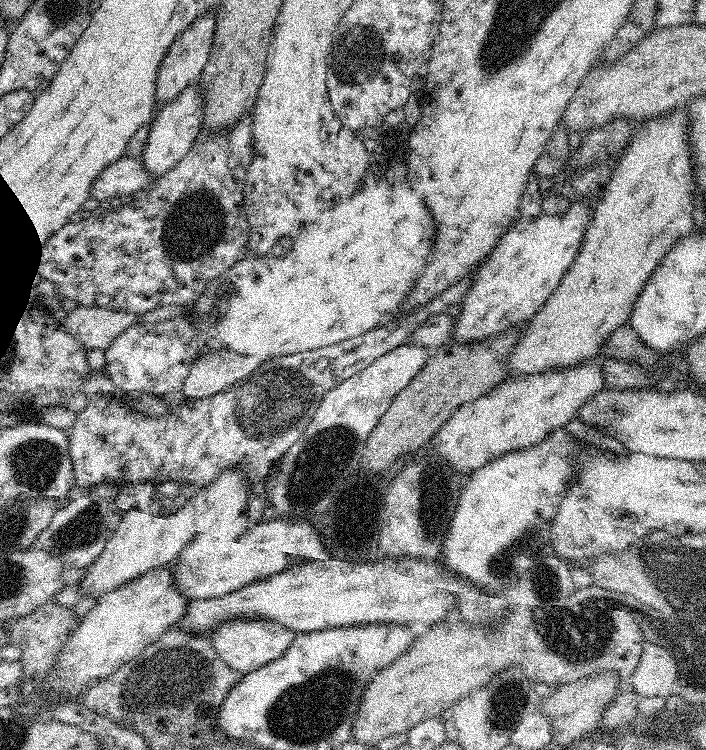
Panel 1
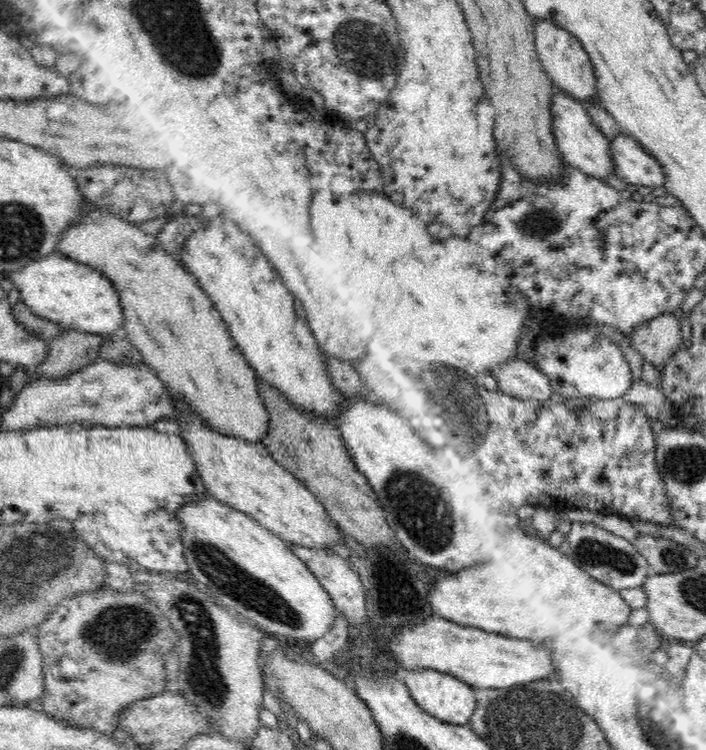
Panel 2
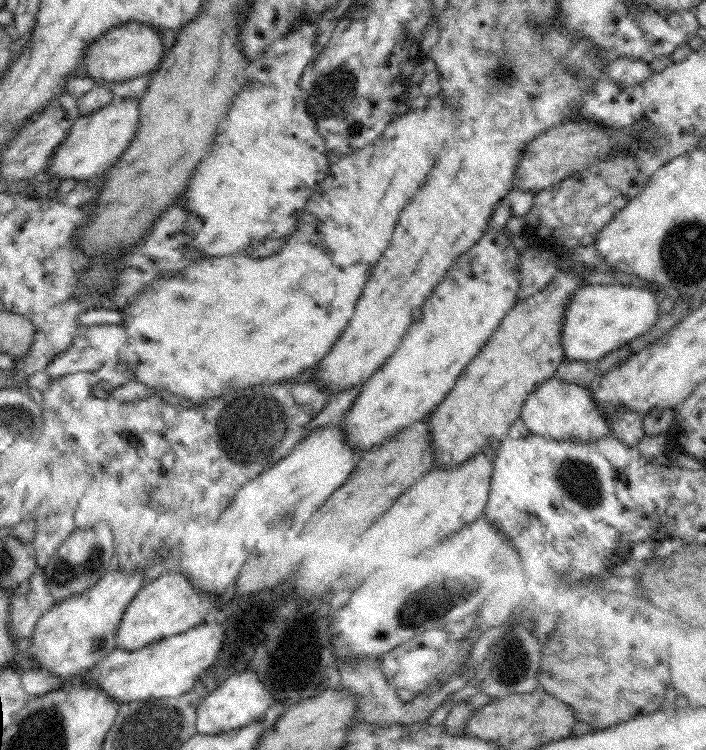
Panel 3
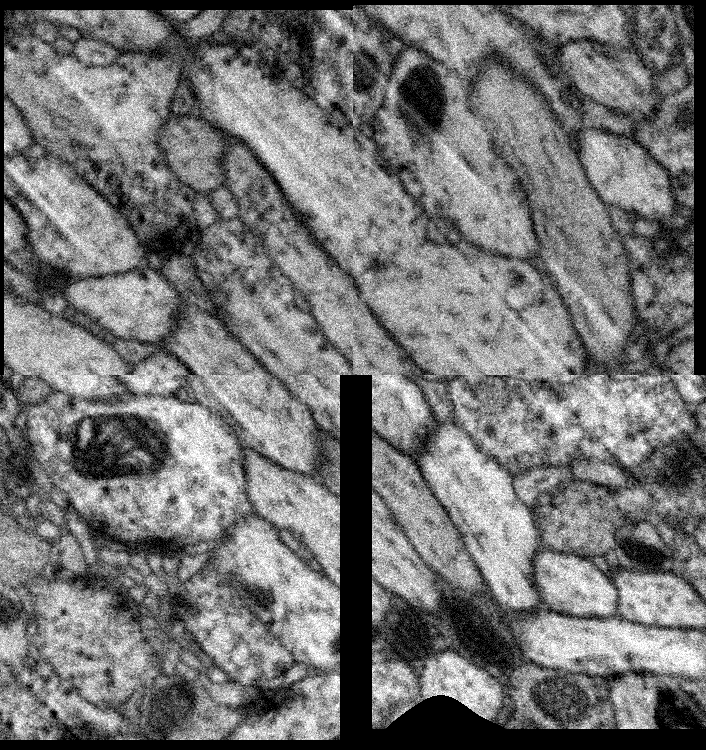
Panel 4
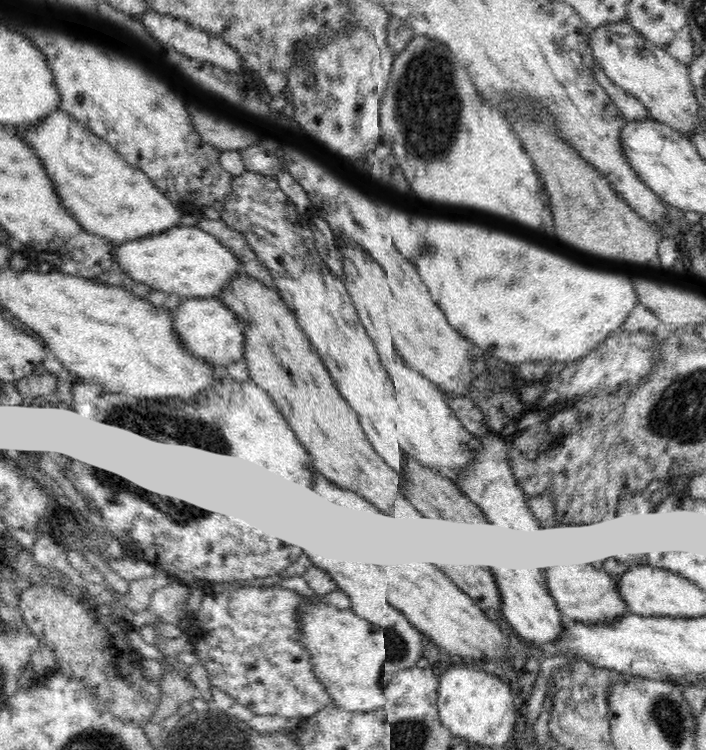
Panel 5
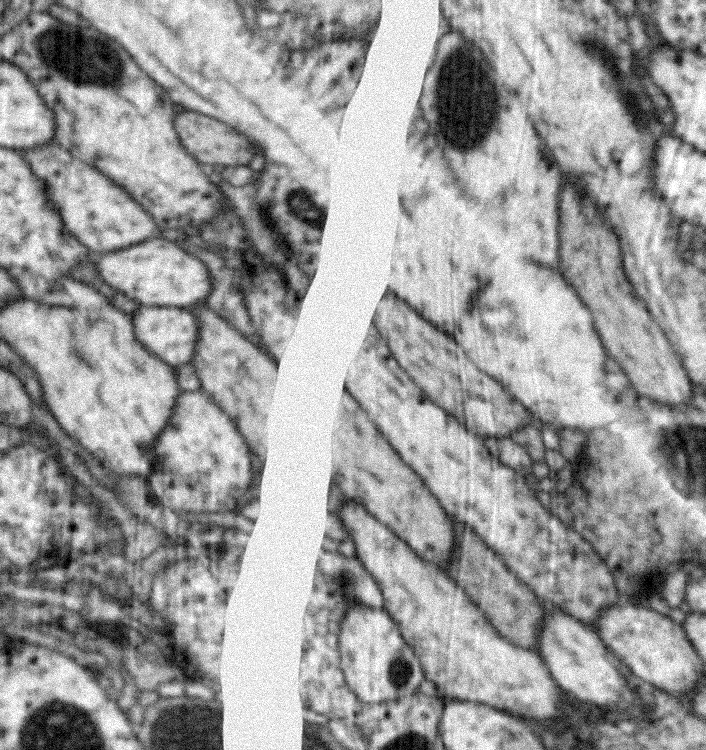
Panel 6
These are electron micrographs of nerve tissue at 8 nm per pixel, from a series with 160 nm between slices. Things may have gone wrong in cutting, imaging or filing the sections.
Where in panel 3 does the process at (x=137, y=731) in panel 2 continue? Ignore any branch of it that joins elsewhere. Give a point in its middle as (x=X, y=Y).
(x=520, y=722)

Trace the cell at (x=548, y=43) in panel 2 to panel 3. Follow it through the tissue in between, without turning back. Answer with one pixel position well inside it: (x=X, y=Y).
(x=138, y=48)

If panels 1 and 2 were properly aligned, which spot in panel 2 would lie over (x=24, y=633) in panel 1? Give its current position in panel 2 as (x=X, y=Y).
(x=653, y=645)

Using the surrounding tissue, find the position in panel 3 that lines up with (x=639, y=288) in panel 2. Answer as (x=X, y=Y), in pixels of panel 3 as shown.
(x=51, y=284)

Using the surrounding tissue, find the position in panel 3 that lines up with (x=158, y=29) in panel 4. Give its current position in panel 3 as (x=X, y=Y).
(x=563, y=37)

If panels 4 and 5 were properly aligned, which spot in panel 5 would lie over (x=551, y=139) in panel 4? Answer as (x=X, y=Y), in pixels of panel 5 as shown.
(x=557, y=121)

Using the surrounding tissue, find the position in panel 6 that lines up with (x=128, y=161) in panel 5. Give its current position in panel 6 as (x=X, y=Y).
(x=90, y=167)

